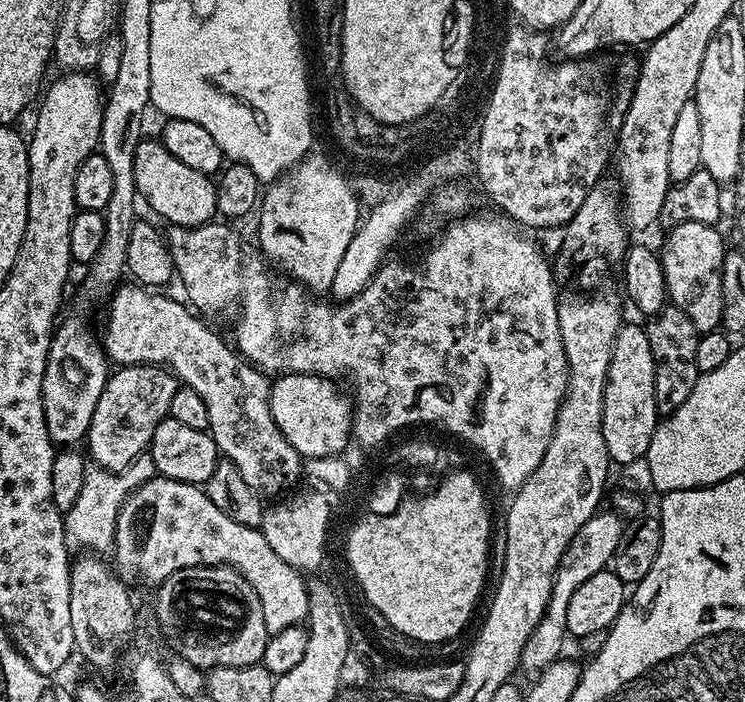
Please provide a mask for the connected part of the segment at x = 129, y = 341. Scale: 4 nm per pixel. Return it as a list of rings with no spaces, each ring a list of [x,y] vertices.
[[[143,286],[124,287],[117,287],[106,304],[108,321],[104,324],[104,336],[102,332],[102,347],[109,361],[116,366],[158,364],[171,370],[183,387],[198,390],[198,394],[206,401],[206,410],[210,413],[210,431],[217,453],[238,466],[246,484],[264,498],[276,498],[291,491],[299,476],[303,475],[304,460],[294,450],[294,446],[286,442],[286,438],[282,438],[282,430],[274,426],[268,401],[269,377],[255,364],[249,364],[210,325],[203,324],[199,320],[201,317],[187,303],[179,304],[178,301],[163,296],[165,293],[160,290],[149,290]]]

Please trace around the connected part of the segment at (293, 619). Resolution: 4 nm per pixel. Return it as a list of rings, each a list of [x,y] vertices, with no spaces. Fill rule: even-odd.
[[[157,474],[135,488],[118,514],[115,552],[114,567],[121,577],[129,581],[149,580],[152,586],[183,568],[225,564],[242,574],[254,594],[258,594],[269,637],[303,625],[308,619],[309,581],[303,580],[302,572],[278,558],[260,528],[242,526],[242,522],[226,518],[226,514],[210,502],[203,487],[195,484]]]

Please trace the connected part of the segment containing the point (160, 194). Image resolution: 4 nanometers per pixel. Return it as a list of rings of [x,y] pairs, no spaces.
[[[141,139],[134,154],[134,182],[136,191],[169,225],[177,228],[197,228],[217,215],[216,185],[198,170],[190,170],[186,162],[178,162],[159,140]]]

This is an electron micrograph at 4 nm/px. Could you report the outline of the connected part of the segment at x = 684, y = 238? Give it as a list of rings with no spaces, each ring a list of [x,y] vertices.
[[[683,220],[681,224],[673,224],[667,229],[668,237],[664,240],[664,249],[659,249],[660,265],[664,271],[666,278],[666,286],[668,287],[668,299],[675,307],[682,310],[682,314],[686,314],[686,318],[690,318],[690,322],[694,322],[694,326],[701,334],[705,332],[715,332],[721,327],[720,319],[722,318],[722,262],[724,261],[724,253],[726,251],[726,240],[722,235],[720,237],[719,227],[711,224],[703,224],[697,220]]]

